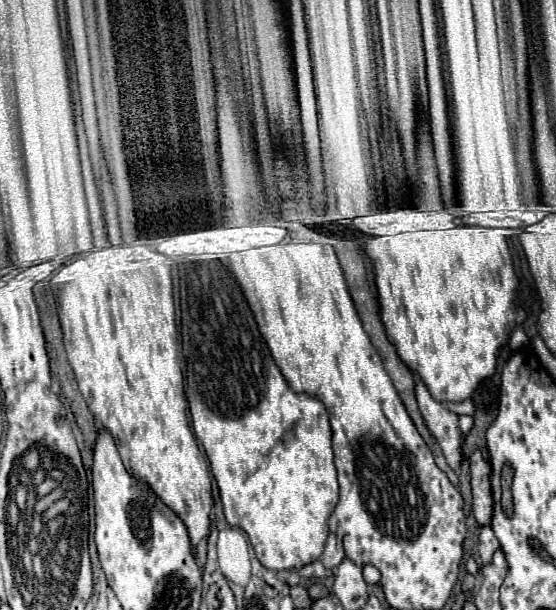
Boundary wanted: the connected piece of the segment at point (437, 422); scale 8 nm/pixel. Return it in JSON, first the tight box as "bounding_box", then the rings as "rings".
{"bounding_box":[416,381,460,471],"rings":[[[418,381],[418,385],[416,385],[416,399],[418,399],[418,407],[422,411],[422,417],[430,429],[430,433],[436,437],[448,465],[454,471],[458,471],[460,469],[458,415],[448,411],[442,403],[434,401],[422,381]]]}

